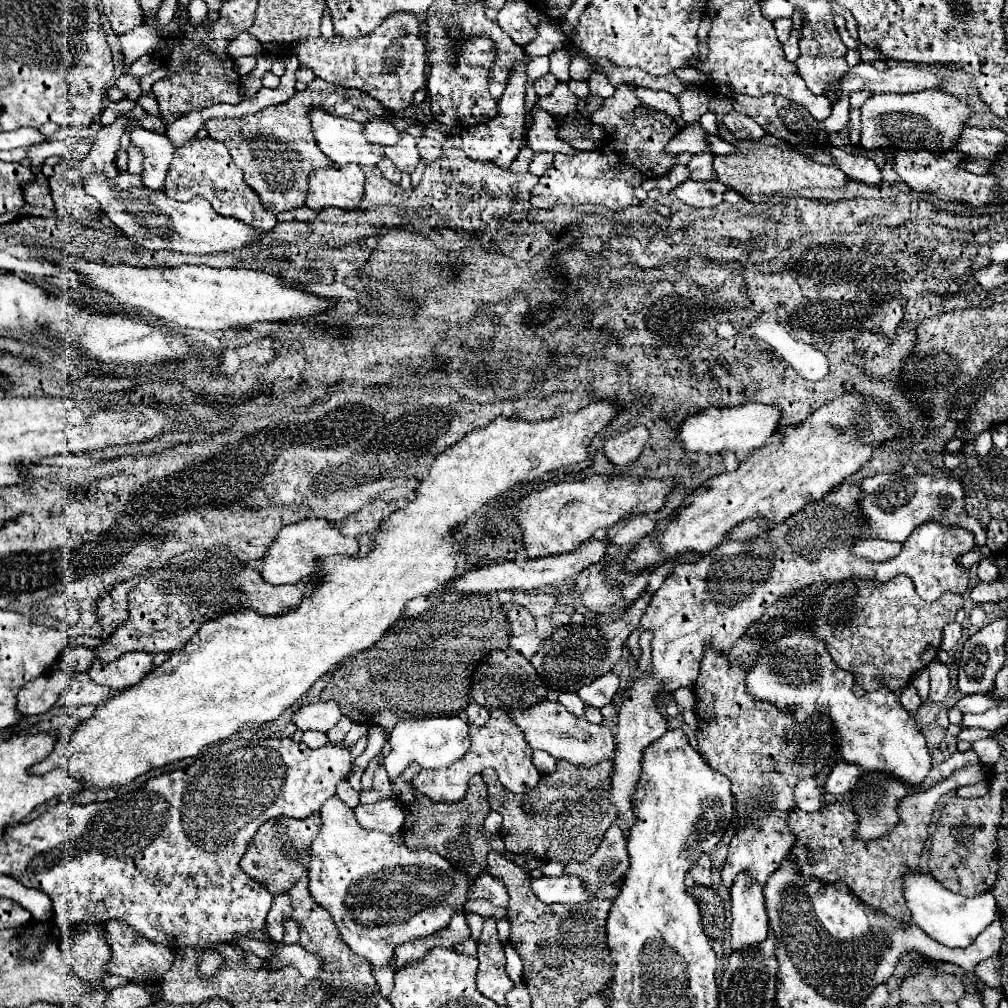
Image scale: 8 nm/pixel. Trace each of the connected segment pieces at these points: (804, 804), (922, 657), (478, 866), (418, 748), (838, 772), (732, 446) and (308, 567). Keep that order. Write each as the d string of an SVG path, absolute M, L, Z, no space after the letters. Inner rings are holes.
M802 777L794 785L796 805L802 811L818 811L822 807L822 789L814 777Z
M906 575L894 577L886 583L872 581L872 579L848 579L830 583L818 589L818 603L816 609L808 611L808 623L814 629L814 635L828 645L828 651L838 667L851 670L855 676L855 683L865 691L874 691L880 683L886 683L892 691L904 687L912 675L924 669L940 649L942 629L950 621L954 621L956 611L962 607L958 595L954 597L940 597L940 601L926 603L914 589L912 579Z
M474 775L468 781L468 795L458 803L438 805L418 793L418 805L408 805L404 807L404 811L406 811L406 823L402 827L404 833L402 837L410 849L428 849L442 855L456 869L462 869L470 881L486 871L488 867L486 859L490 853L492 835L482 825L484 817L490 813L490 805L488 805L486 785L480 775ZM462 825L468 825L466 833L462 833Z
M422 717L422 719L402 719L390 731L388 743L392 745L390 755L384 759L388 777L398 777L412 763L422 769L444 769L460 759L470 749L468 723L460 717Z
M838 761L832 767L822 789L824 789L824 793L830 793L830 795L844 795L856 785L856 779L860 773L862 773L862 769L858 769L858 765Z
M746 403L738 407L706 407L702 411L690 413L676 431L676 441L684 451L702 453L722 453L732 451L738 459L744 459L752 449L762 447L776 431L780 421L780 409L762 403Z
M304 519L294 525L282 527L282 531L276 535L274 543L266 551L260 571L262 577L272 585L284 585L284 583L298 583L306 577L316 575L316 569L320 569L320 561L330 555L358 555L358 539L348 539L340 533L336 525L332 525L326 519Z

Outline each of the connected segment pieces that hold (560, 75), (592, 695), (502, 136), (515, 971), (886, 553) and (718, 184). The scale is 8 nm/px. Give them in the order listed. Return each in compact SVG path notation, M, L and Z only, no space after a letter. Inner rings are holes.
M565 48L557 49L549 54L550 59L550 73L553 74L557 80L569 81L569 66L572 57Z
M608 671L608 673L604 673L602 677L598 677L596 681L592 681L590 685L580 687L576 693L578 693L578 697L580 697L586 705L596 707L596 709L602 709L604 705L612 703L614 695L618 693L618 683L620 683L618 675L614 675L612 671Z
M516 61L516 65L512 65L512 73L506 83L504 95L498 101L500 113L496 117L492 117L492 121L486 121L484 125L474 125L472 129L462 131L462 149L468 157L492 159L504 169L508 169L512 165L512 161L518 157L520 149L526 147L526 143L528 143L526 141L526 131L528 131L528 127L526 127L526 83L528 83L526 61Z
M510 943L504 945L504 954L506 957L506 973L512 977L514 983L522 981L522 960L516 950Z
M864 539L852 545L852 555L864 557L868 561L888 561L900 553L900 543L880 541L880 539Z
M686 179L672 189L672 193L690 207L714 207L722 203L726 185L722 181L694 181Z

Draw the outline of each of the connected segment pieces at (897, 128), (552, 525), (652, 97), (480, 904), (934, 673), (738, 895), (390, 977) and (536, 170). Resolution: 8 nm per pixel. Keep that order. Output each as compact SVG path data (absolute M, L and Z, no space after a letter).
M922 89L920 93L882 93L872 95L862 105L862 139L860 145L872 147L898 147L898 149L930 149L948 151L954 149L960 131L970 117L970 109L962 105L954 95L938 89Z
M592 475L590 479L552 483L542 491L532 491L526 497L510 501L508 511L522 529L522 543L530 549L530 557L548 557L576 549L582 541L588 541L596 529L610 529L622 521L624 515L628 519L640 513L660 511L674 489L674 479L610 479L606 475Z
M634 85L632 89L634 89L634 93L636 93L636 97L640 99L642 105L656 107L670 117L680 117L682 115L680 105L678 105L674 95L670 95L666 91L654 91L654 89L648 89L648 87L638 87L638 85Z
M476 899L469 900L465 906L465 912L474 912L480 915L481 917L488 917L488 915L492 915L492 917L496 917L496 919L502 919L504 917L504 909L500 909L500 907L494 907L492 903L488 903L486 899Z
M938 659L932 661L932 665L928 665L926 669L930 673L930 695L928 699L934 703L940 703L948 689L950 689L950 677L948 677L948 665L940 663Z
M740 873L732 885L732 951L756 947L768 937L762 887Z
M393 959L388 966L372 970L372 974L378 983L380 994L386 999L389 998L394 987L394 964L395 961Z
M536 153L530 165L530 171L540 177L550 165L552 165L552 153Z

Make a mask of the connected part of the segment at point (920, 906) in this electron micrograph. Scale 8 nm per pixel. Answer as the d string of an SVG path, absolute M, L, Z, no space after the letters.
M908 869L902 875L902 881L912 921L926 935L930 935L932 939L936 939L946 947L968 947L978 937L978 933L982 933L998 917L998 905L992 891L980 893L976 897L962 897L944 889L928 871L922 869Z

